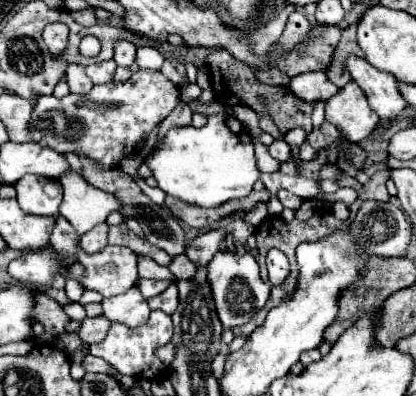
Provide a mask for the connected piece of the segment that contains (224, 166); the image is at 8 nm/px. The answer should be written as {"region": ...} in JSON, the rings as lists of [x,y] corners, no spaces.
{"region":[[[227,112],[209,116],[203,128],[193,128],[193,126],[171,128],[163,140],[163,146],[153,154],[153,158],[147,160],[147,164],[153,170],[153,176],[163,192],[201,208],[217,208],[229,200],[245,198],[249,196],[257,180],[261,180],[271,194],[267,208],[269,215],[272,216],[280,215],[283,210],[277,198],[281,188],[293,192],[303,200],[321,196],[319,180],[305,176],[283,178],[283,174],[259,172],[249,130]]]}

